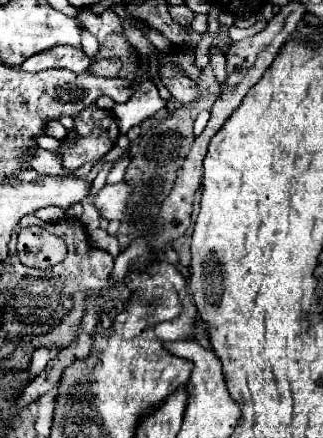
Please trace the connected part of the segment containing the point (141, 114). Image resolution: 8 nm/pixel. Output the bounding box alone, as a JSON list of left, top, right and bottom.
[113,81,167,133]

